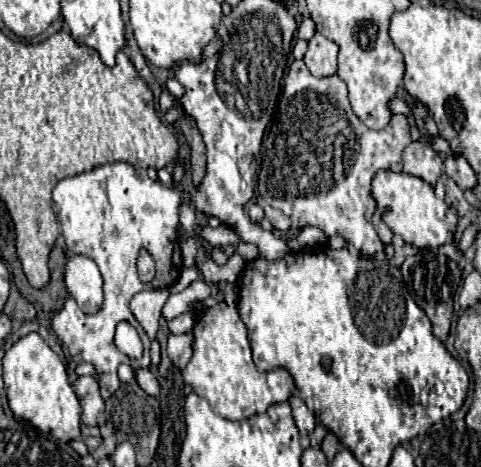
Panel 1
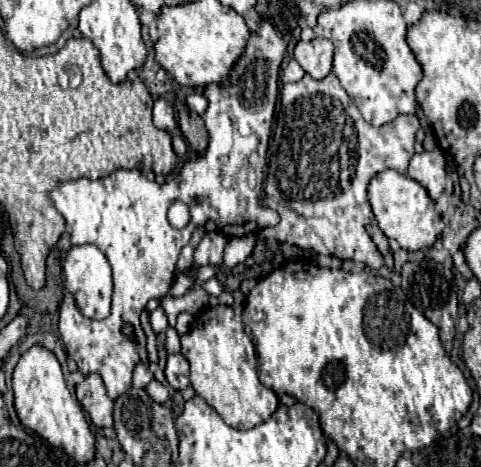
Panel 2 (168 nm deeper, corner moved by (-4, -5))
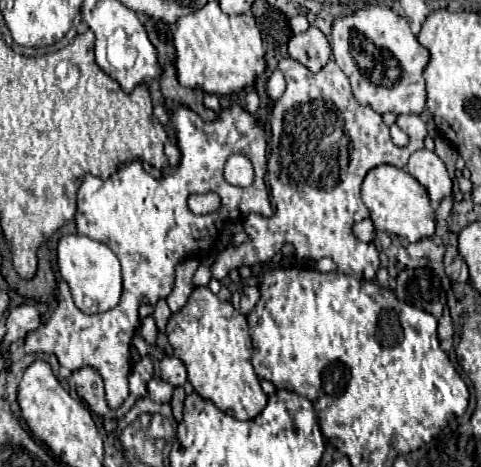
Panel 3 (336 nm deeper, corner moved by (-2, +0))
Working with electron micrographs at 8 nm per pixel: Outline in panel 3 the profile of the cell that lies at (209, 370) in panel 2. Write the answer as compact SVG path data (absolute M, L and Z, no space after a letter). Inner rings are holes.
M196 287L188 303L166 323L166 337L178 359L184 359L194 391L236 419L256 417L268 397L252 369L252 341L246 317L232 303L222 303L208 287Z

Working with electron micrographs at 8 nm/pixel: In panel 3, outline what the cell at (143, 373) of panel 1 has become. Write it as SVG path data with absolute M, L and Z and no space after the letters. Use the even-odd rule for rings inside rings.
M150 379L148 381L148 395L152 401L158 401L158 403L170 403L172 399L172 393L174 393L174 387L162 379Z

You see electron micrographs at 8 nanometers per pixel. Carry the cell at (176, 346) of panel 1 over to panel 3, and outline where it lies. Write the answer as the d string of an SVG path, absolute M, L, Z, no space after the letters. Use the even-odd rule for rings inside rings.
M164 357L160 361L160 371L162 371L162 379L174 387L186 383L186 367L176 357Z

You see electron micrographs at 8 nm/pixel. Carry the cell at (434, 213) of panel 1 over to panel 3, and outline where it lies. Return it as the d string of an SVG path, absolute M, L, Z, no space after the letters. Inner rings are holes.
M380 165L370 169L362 183L362 201L370 211L374 227L378 231L388 231L396 235L402 245L416 243L434 235L436 219L434 209L430 205L430 197L426 189L404 169L398 169L394 165Z

